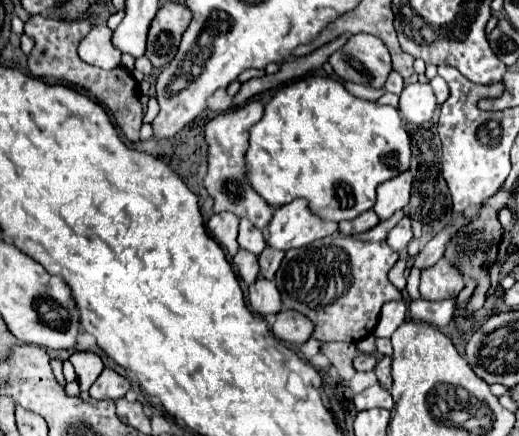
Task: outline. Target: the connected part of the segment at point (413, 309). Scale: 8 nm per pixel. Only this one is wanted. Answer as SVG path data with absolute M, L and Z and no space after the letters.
M416 300L410 304L408 314L410 320L416 322L426 322L430 326L436 328L444 328L450 324L452 320L452 312L454 312L454 300L440 300L440 302L428 302L428 300Z

